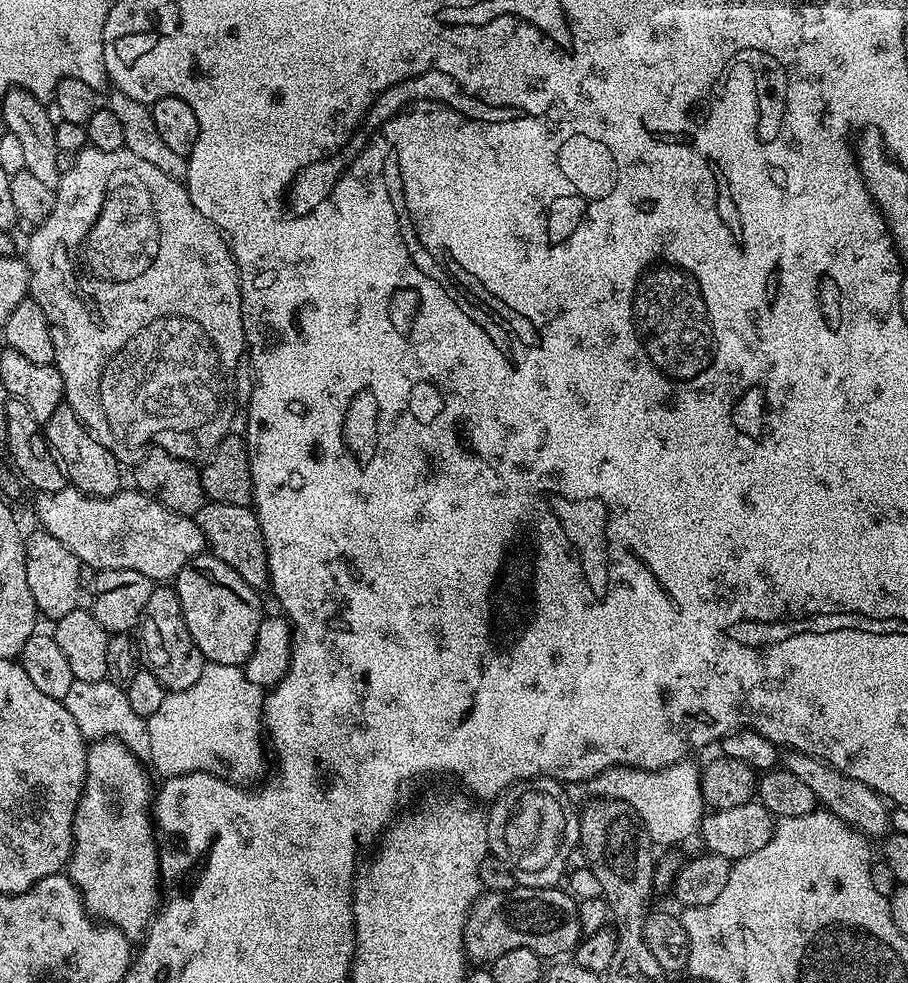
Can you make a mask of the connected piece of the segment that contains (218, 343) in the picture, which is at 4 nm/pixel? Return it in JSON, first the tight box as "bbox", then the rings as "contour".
{"bbox":[27,146,245,454],"contour":[[[91,146],[84,147],[75,153],[72,165],[63,169],[60,184],[56,187],[56,201],[54,210],[50,210],[50,218],[46,218],[36,225],[32,236],[27,237],[28,269],[32,275],[30,289],[31,299],[42,306],[42,314],[46,314],[50,326],[50,338],[54,338],[54,363],[56,369],[62,374],[62,386],[64,390],[72,390],[76,382],[82,382],[82,370],[86,368],[86,384],[84,386],[96,386],[96,374],[100,370],[100,364],[118,348],[122,346],[130,336],[142,334],[146,338],[146,346],[158,346],[162,360],[174,362],[174,376],[172,380],[162,382],[164,400],[172,400],[176,408],[176,418],[172,418],[172,424],[164,420],[164,434],[157,435],[158,442],[202,442],[206,444],[206,450],[210,454],[222,442],[224,436],[233,431],[232,408],[234,409],[234,397],[232,395],[232,376],[236,372],[238,362],[245,355],[244,323],[242,322],[242,298],[240,297],[240,272],[236,269],[236,260],[232,256],[232,249],[228,247],[221,232],[206,218],[206,214],[200,213],[198,206],[190,202],[190,194],[187,187],[181,181],[170,178],[158,170],[158,166],[150,166],[143,158],[138,158],[126,147],[118,150],[98,150]]]}

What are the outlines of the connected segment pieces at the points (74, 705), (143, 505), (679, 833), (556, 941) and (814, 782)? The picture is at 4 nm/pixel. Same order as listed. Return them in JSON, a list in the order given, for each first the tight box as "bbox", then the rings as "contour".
[{"bbox":[63,678,150,757],"contour":[[[106,678],[98,682],[75,680],[63,702],[66,710],[78,722],[78,728],[85,739],[120,739],[136,756],[147,757],[150,750],[148,721],[136,714],[125,689],[119,683]]]},{"bbox":[36,486,206,582],"contour":[[[66,486],[57,492],[36,492],[36,516],[40,519],[39,527],[45,532],[54,534],[70,554],[80,559],[81,565],[92,567],[92,570],[138,570],[146,574],[153,582],[168,582],[196,556],[205,551],[206,545],[202,530],[195,519],[183,516],[180,512],[162,506],[152,496],[139,490],[121,490],[112,496],[87,496],[77,488]]]},{"bbox":[590,762,706,845],"contour":[[[692,762],[671,764],[658,772],[647,772],[645,768],[607,768],[591,781],[590,788],[610,800],[620,800],[630,805],[638,818],[646,826],[648,836],[657,845],[668,844],[672,839],[680,840],[697,831],[698,825],[706,815],[704,795],[700,789],[701,769]]]},{"bbox":[464,886,582,966],"contour":[[[517,886],[509,892],[485,891],[468,911],[468,921],[464,927],[464,955],[469,961],[477,960],[477,965],[488,966],[492,961],[502,958],[506,950],[529,948],[542,958],[556,956],[559,952],[571,953],[582,939],[580,910],[577,901],[563,887],[525,888]]]},{"bbox":[782,751,889,838],"contour":[[[785,751],[782,756],[782,764],[790,774],[798,774],[798,778],[802,778],[802,782],[806,782],[806,786],[810,786],[810,790],[814,790],[817,801],[827,811],[832,812],[856,831],[864,833],[869,838],[880,835],[883,837],[889,831],[889,805],[884,797],[877,794],[870,786],[842,774],[836,768],[831,768],[826,761],[818,759],[817,756],[807,756],[805,752]]]}]

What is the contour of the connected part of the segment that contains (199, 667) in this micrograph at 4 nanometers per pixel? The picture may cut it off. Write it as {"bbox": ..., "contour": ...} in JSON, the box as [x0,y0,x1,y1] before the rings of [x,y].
{"bbox":[138,587,206,692],"contour":[[[153,587],[150,599],[146,602],[146,610],[142,610],[142,618],[138,625],[139,632],[138,644],[142,649],[143,659],[165,690],[168,692],[190,690],[190,686],[194,686],[194,682],[202,678],[206,661],[202,650],[194,646],[194,638],[190,638],[190,630],[186,630],[186,618],[182,618],[182,606],[178,602],[175,587]]]}

